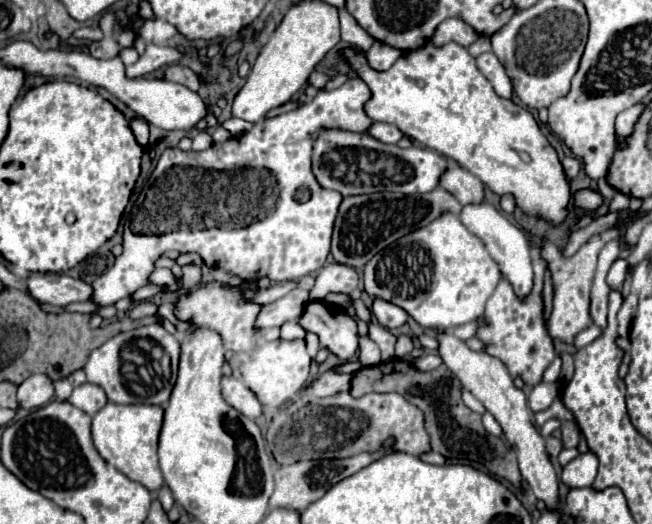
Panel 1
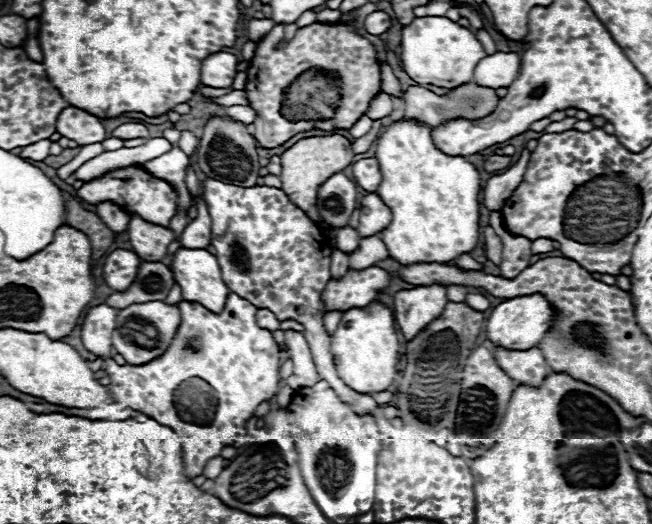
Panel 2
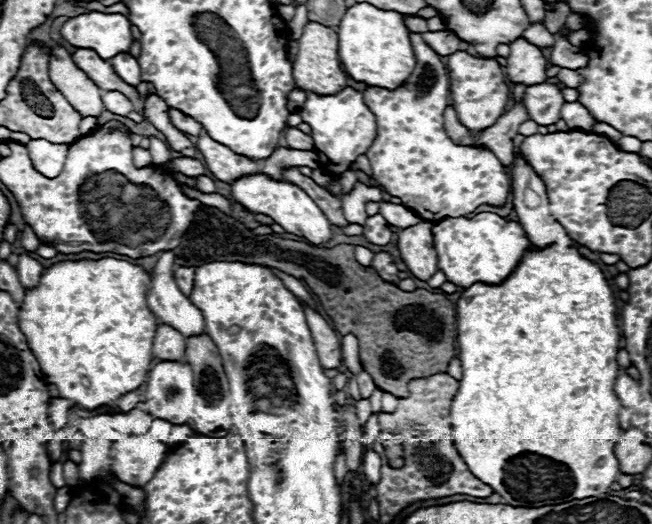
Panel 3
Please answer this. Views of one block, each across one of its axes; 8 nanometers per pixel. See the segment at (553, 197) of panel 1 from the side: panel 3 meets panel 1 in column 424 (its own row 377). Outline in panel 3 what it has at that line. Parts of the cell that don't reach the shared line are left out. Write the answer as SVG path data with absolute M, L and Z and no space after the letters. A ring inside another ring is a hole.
M102 258L96 262L58 262L44 270L36 290L26 290L24 306L18 314L20 330L24 330L26 342L36 356L46 382L54 384L62 398L80 404L86 410L98 410L114 404L120 396L134 392L146 382L146 376L152 368L152 344L158 328L158 320L150 312L146 300L150 288L150 276L142 266L114 258Z

